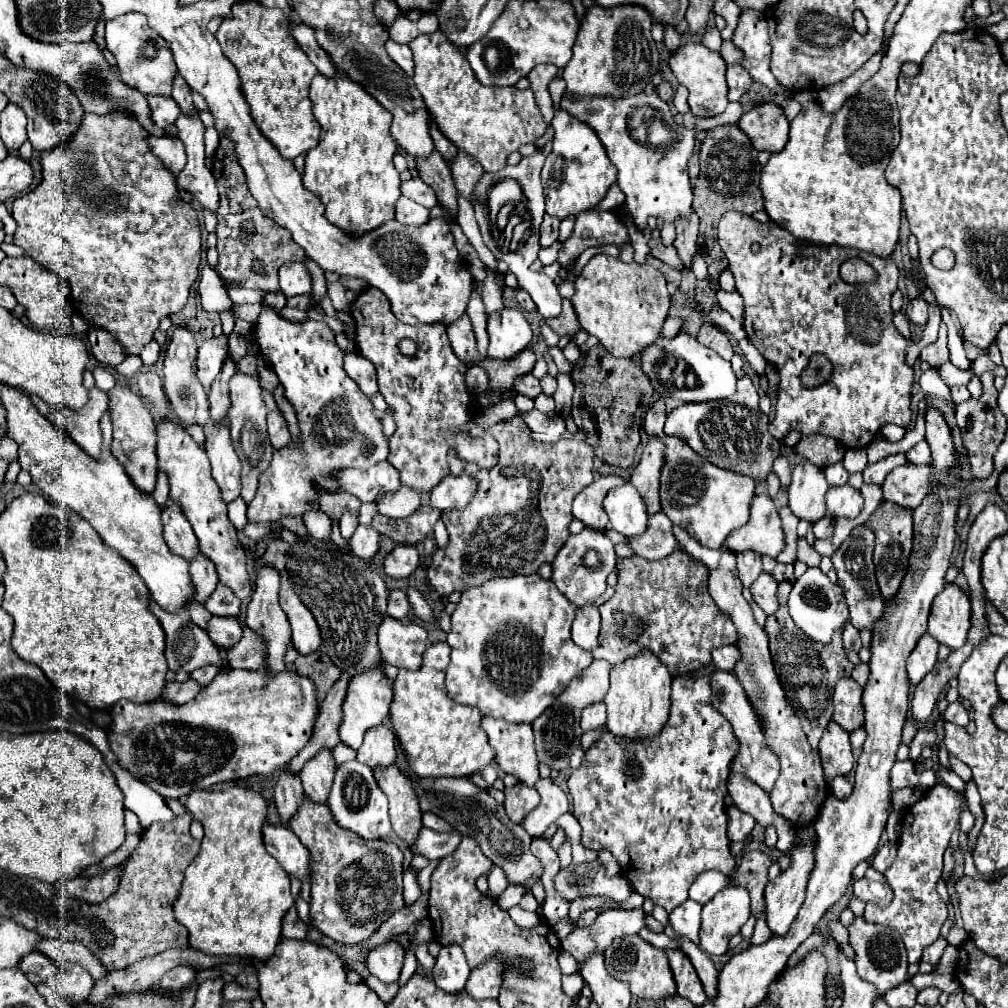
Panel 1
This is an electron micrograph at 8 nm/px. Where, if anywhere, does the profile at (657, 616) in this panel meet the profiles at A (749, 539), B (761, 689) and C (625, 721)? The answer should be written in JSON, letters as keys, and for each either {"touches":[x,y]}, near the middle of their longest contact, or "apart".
{"A":"apart","B":{"touches":[721,609]},"C":{"touches":[653,654]}}

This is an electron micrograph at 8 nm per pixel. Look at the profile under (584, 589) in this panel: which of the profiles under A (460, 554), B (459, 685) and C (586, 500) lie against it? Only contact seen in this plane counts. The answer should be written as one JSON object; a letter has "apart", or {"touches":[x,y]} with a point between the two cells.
{"A":{"touches":[560,548]},"B":{"touches":[564,593]},"C":{"touches":[594,529]}}

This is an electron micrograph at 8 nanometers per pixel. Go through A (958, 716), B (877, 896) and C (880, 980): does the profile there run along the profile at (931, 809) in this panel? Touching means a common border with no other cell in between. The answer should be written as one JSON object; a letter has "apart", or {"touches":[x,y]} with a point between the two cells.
{"A":"apart","B":{"touches":[892,891]},"C":{"touches":[892,929]}}

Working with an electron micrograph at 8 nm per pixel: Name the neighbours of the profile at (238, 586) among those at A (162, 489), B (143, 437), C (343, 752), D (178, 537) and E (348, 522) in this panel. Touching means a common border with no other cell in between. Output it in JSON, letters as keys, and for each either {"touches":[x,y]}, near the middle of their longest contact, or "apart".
{"A":{"touches":[167,480]},"B":{"touches":[156,448]},"C":"apart","D":{"touches":[188,520]},"E":"apart"}

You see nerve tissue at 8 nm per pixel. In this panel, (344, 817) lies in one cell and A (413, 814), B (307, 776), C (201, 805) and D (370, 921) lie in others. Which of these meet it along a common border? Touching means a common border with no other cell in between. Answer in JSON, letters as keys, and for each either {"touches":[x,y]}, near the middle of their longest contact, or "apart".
{"A":{"touches":[387,803]},"B":{"touches":[331,784]},"C":"apart","D":{"touches":[352,830]}}

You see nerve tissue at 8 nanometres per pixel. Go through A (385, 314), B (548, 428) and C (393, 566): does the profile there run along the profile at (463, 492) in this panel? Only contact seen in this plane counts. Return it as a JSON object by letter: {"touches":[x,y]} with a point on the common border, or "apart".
{"A":{"touches":[437,483]},"B":"apart","C":"apart"}

